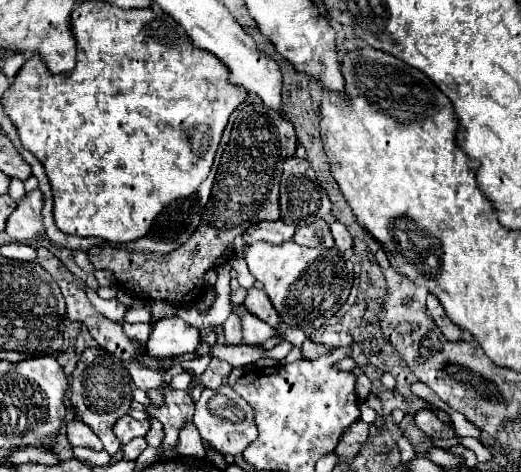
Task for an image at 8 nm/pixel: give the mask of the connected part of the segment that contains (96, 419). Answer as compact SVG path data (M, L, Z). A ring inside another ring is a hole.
M101 346L95 348L85 348L73 374L71 374L71 402L81 416L81 420L95 430L95 434L101 438L105 450L115 456L121 450L121 444L117 436L113 434L113 424L121 418L127 416L131 410L133 402L133 386L131 386L131 376L125 368L125 364L111 352L107 352Z

